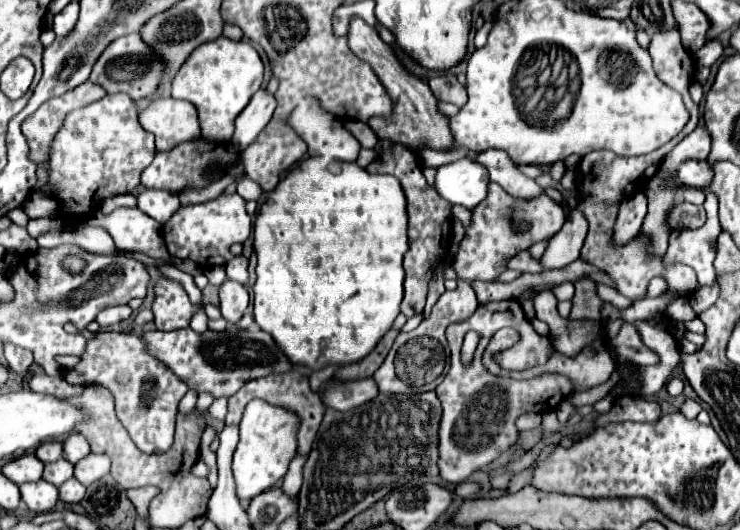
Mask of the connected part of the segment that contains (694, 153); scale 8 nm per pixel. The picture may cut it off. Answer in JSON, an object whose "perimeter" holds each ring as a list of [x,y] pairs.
{"perimeter":[[[698,125],[690,135],[686,135],[684,141],[680,141],[666,157],[662,167],[666,167],[668,171],[676,171],[678,165],[692,157],[692,159],[708,159],[708,153],[712,149],[712,137],[708,133],[708,129],[704,125]]]}

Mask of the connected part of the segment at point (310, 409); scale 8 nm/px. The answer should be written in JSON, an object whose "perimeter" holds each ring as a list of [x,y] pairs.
{"perimeter":[[[300,367],[300,369],[286,371],[284,375],[268,375],[268,377],[262,377],[262,379],[248,381],[234,397],[228,399],[226,425],[238,425],[240,423],[246,403],[250,403],[252,399],[264,399],[270,405],[288,409],[294,415],[298,415],[300,425],[298,425],[298,449],[296,449],[296,455],[308,455],[310,445],[314,441],[314,435],[316,435],[316,431],[320,427],[320,421],[322,421],[322,415],[324,415],[324,403],[320,401],[318,393],[312,393],[312,389],[308,385],[308,375],[310,375],[310,371],[304,369],[304,367]]]}

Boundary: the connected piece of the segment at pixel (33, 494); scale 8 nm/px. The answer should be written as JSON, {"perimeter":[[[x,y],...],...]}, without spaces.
{"perimeter":[[[40,479],[36,483],[20,485],[20,493],[22,493],[22,501],[34,513],[50,511],[58,501],[58,489],[50,483],[46,483],[44,479]]]}

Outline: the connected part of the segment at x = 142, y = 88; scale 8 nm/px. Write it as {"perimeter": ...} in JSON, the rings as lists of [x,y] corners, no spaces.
{"perimeter":[[[124,35],[114,43],[110,43],[102,51],[100,59],[96,59],[90,81],[104,87],[106,93],[126,93],[134,101],[138,101],[156,91],[162,71],[164,71],[162,61],[150,51],[150,47],[140,39],[140,35]]]}

